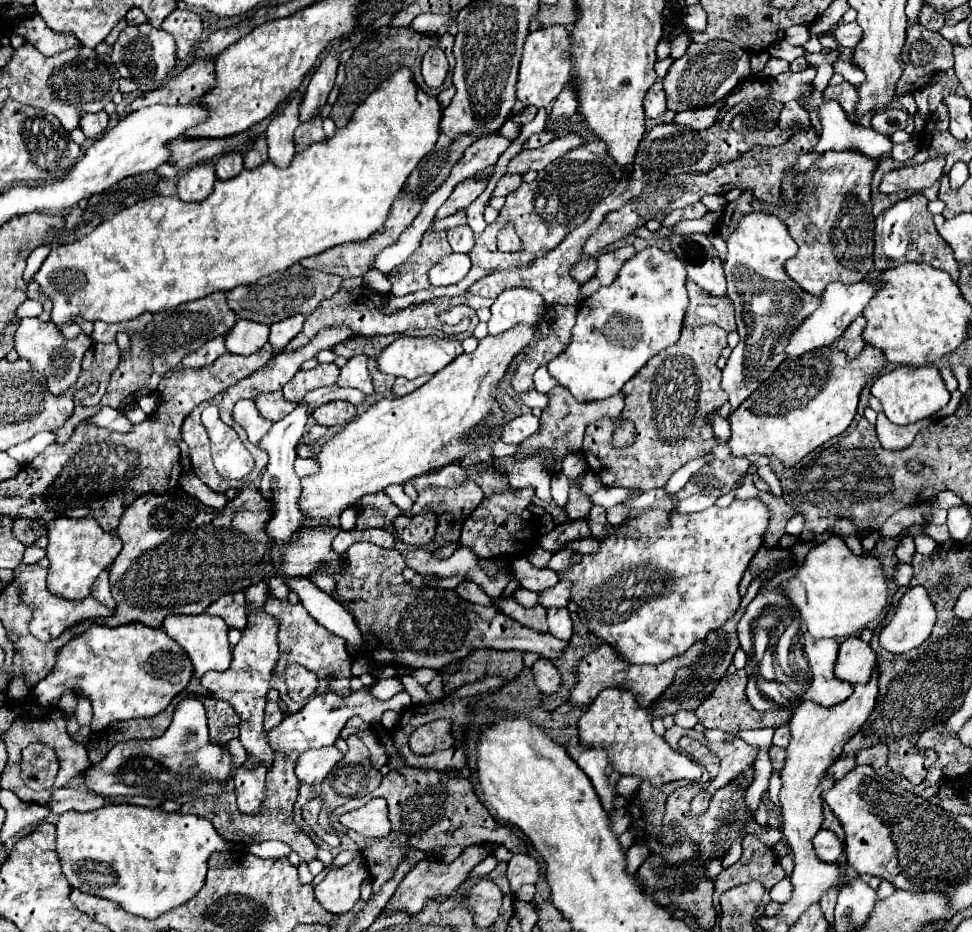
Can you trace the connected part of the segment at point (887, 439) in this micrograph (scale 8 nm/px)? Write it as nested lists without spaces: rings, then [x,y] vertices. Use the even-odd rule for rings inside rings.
[[[880,412],[877,415],[877,421],[875,424],[877,437],[879,437],[879,443],[885,447],[885,449],[905,449],[907,445],[913,443],[917,431],[921,427],[927,427],[929,425],[929,419],[925,421],[919,421],[919,423],[913,423],[913,425],[895,425],[891,423],[885,416],[885,413]]]

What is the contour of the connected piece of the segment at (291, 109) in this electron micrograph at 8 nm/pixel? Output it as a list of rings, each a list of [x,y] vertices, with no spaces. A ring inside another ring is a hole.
[[[303,93],[289,99],[283,107],[283,111],[271,119],[265,135],[269,145],[269,159],[277,167],[287,167],[295,155],[295,143],[293,143],[293,131],[297,129],[299,121],[299,105],[303,101]]]

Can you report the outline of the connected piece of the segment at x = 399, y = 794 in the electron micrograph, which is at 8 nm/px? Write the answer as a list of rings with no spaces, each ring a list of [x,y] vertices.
[[[403,767],[401,777],[397,777],[397,771],[391,771],[383,777],[379,791],[383,791],[383,797],[389,803],[389,817],[391,817],[391,833],[383,839],[369,839],[363,835],[357,835],[352,829],[347,829],[332,818],[331,824],[336,831],[346,833],[361,851],[361,857],[365,859],[365,867],[371,875],[373,891],[377,893],[381,885],[393,877],[399,861],[405,857],[409,849],[425,851],[431,857],[441,857],[445,863],[451,863],[469,843],[499,843],[507,847],[511,853],[527,853],[525,841],[521,841],[521,835],[507,825],[497,823],[487,807],[477,799],[473,783],[465,777],[451,777],[453,771],[435,771],[435,769],[415,769],[415,767]]]

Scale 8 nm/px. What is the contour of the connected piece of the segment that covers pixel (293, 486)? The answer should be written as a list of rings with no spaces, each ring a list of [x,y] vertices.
[[[297,405],[295,411],[291,411],[287,417],[273,423],[269,433],[259,441],[259,449],[263,449],[269,455],[269,463],[261,477],[261,493],[273,503],[273,517],[271,517],[271,523],[267,523],[267,533],[275,541],[289,541],[289,537],[295,535],[303,527],[303,513],[297,507],[299,477],[293,471],[293,463],[295,463],[295,447],[299,445],[303,437],[307,419],[309,419],[307,407]]]

